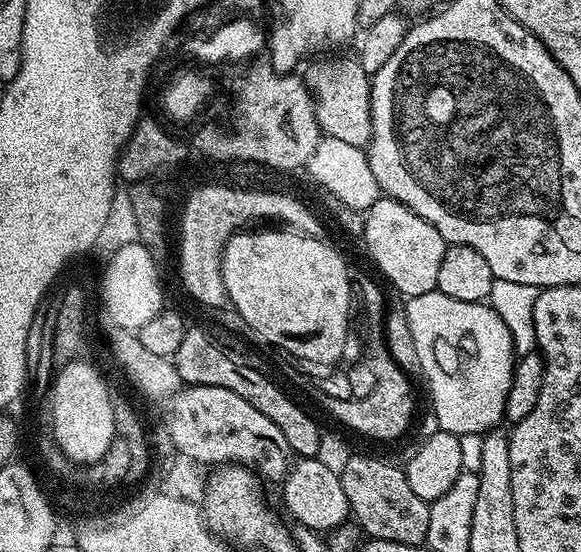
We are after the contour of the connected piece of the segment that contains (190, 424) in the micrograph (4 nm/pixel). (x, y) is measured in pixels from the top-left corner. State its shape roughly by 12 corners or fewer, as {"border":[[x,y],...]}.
{"border":[[185,385],[163,426],[184,460],[236,463],[266,482],[291,450],[227,387]]}

